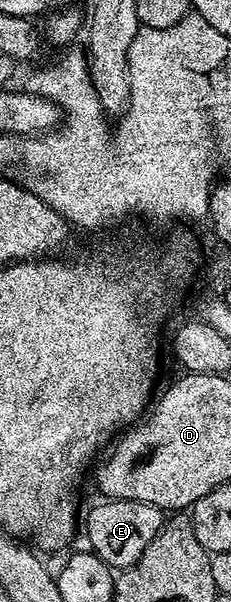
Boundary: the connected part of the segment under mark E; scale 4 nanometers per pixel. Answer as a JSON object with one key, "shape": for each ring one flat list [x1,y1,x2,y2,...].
{"shape":[[105,499,89,513,89,518,84,518,83,533,89,536,88,548,96,553,99,559,103,559,114,570,120,571,129,565,134,565,147,551,147,543,155,539,155,535,165,524,166,514,159,507,151,503,139,503,138,501,115,501]]}

